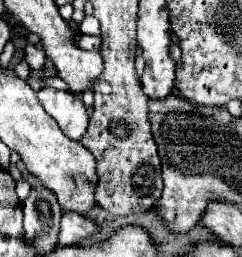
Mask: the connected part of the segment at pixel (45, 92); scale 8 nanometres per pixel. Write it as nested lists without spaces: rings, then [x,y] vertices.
[[[44,87],[38,91],[38,99],[42,107],[50,113],[52,119],[60,125],[60,129],[70,137],[70,139],[82,139],[86,129],[88,129],[88,113],[80,97],[68,93],[68,91],[58,91],[52,87]]]

